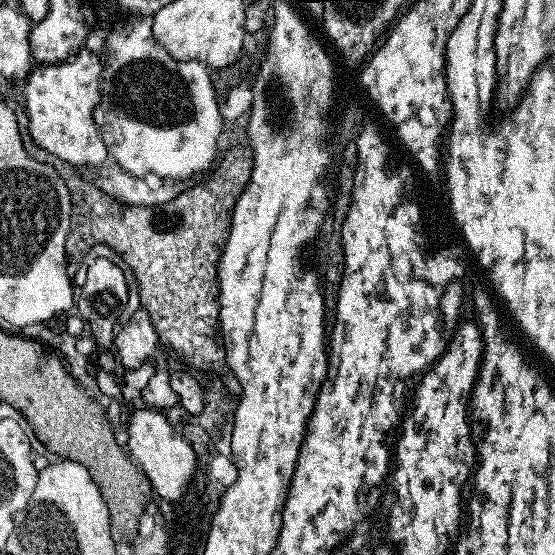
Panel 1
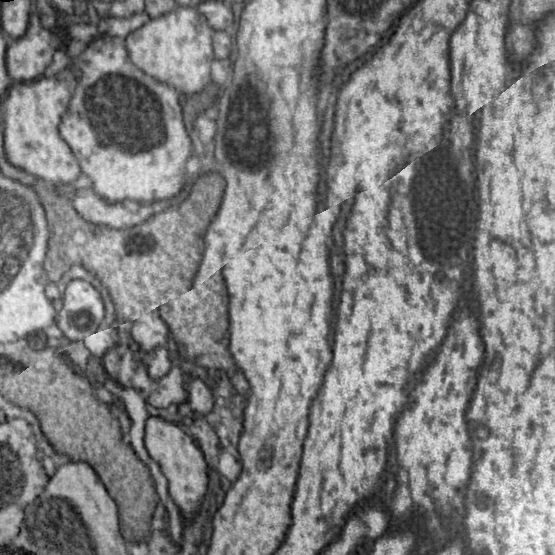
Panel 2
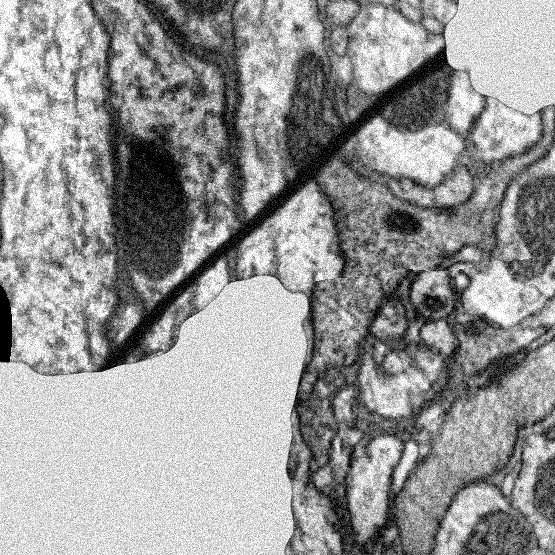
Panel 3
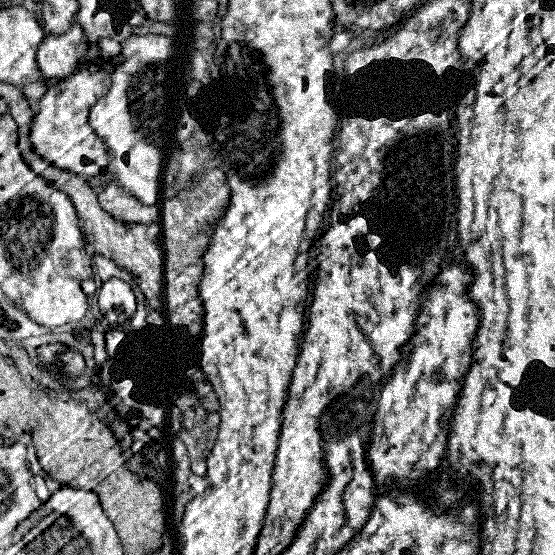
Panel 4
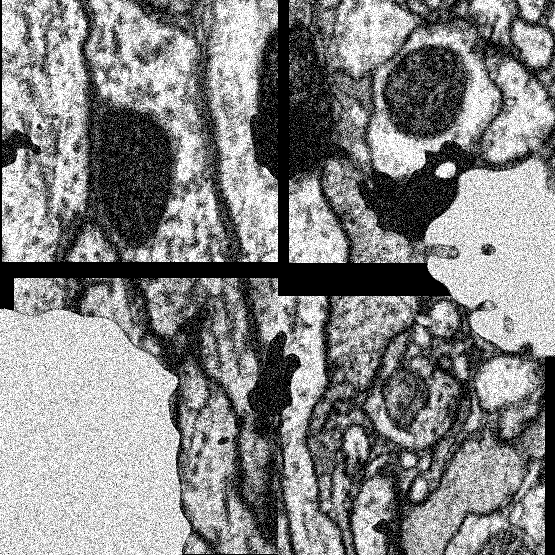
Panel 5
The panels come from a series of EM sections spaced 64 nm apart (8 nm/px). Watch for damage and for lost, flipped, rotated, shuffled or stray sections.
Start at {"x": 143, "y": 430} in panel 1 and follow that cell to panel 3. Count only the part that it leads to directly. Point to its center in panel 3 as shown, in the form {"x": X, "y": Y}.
{"x": 367, "y": 485}

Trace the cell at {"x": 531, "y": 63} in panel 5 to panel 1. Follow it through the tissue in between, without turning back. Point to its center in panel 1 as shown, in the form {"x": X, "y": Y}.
{"x": 62, "y": 33}

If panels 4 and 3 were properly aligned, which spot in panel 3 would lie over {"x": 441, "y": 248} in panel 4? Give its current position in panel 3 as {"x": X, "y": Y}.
{"x": 129, "y": 256}

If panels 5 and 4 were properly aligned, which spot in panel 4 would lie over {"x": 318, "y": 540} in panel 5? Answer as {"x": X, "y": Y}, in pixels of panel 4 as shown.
{"x": 207, "y": 522}

